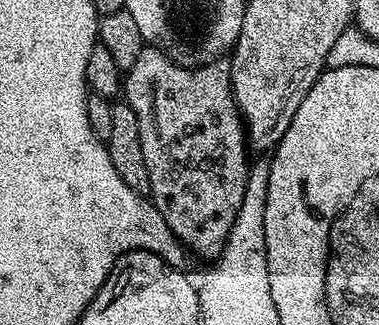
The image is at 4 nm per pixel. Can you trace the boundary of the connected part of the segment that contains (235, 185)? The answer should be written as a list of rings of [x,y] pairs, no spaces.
[[[143,47],[136,63],[125,69],[124,102],[136,110],[136,122],[140,122],[140,150],[144,150],[144,166],[148,166],[149,199],[153,200],[156,210],[164,214],[164,222],[172,226],[172,234],[176,234],[181,244],[195,257],[213,261],[222,255],[228,230],[232,230],[232,222],[236,222],[251,166],[251,161],[246,160],[246,125],[234,100],[229,63],[219,58],[199,68],[185,68],[175,64],[162,49]]]

